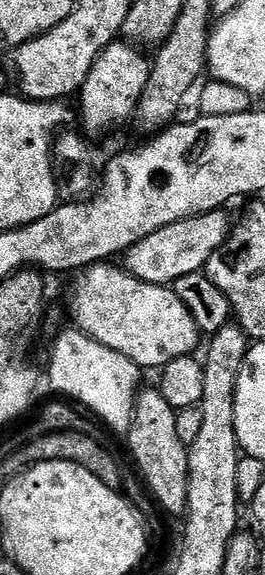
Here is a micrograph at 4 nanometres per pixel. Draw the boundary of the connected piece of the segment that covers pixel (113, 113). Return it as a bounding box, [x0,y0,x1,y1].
[79,41,151,131]

